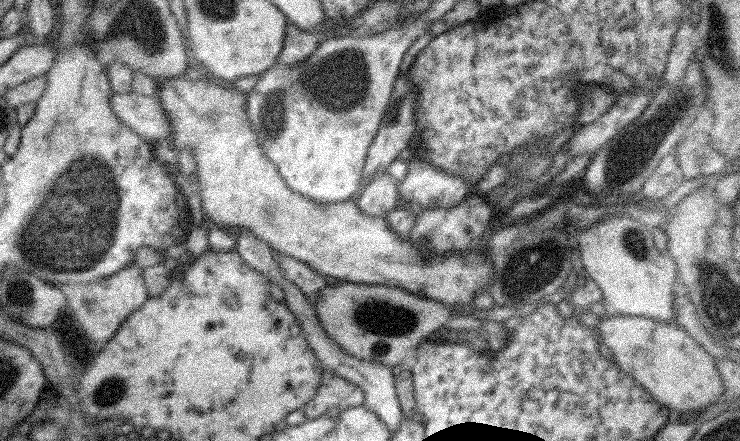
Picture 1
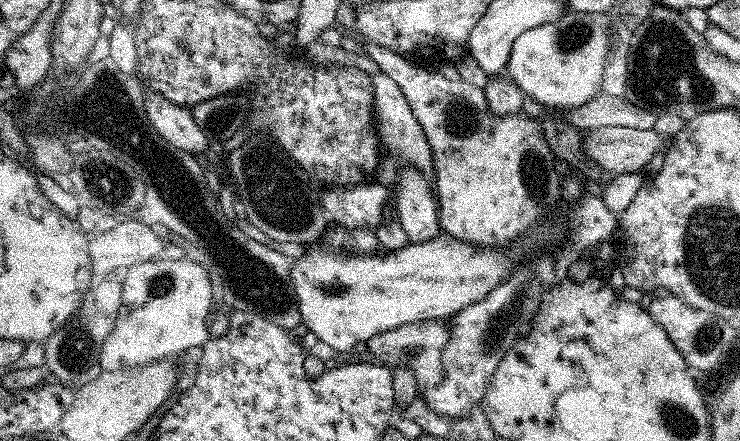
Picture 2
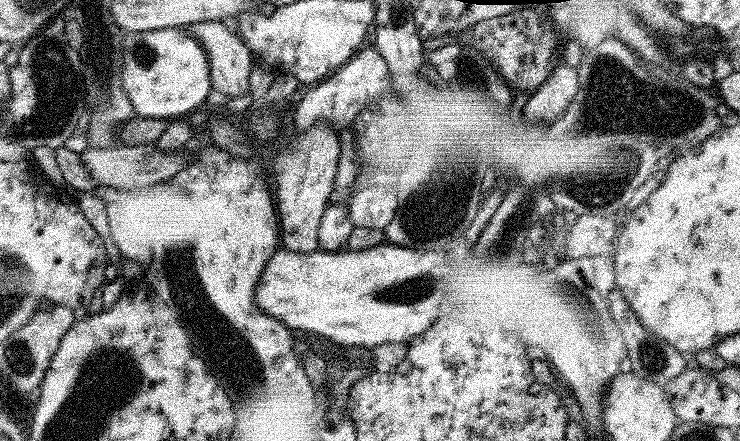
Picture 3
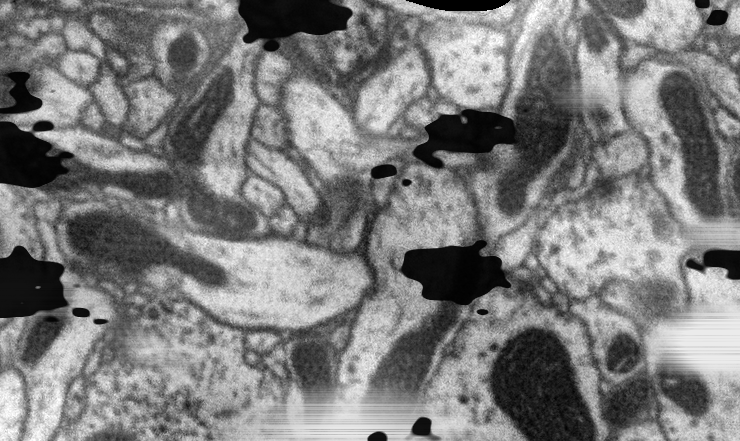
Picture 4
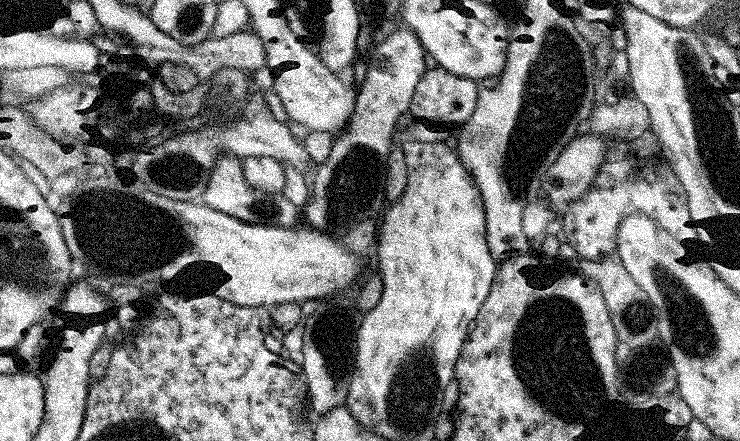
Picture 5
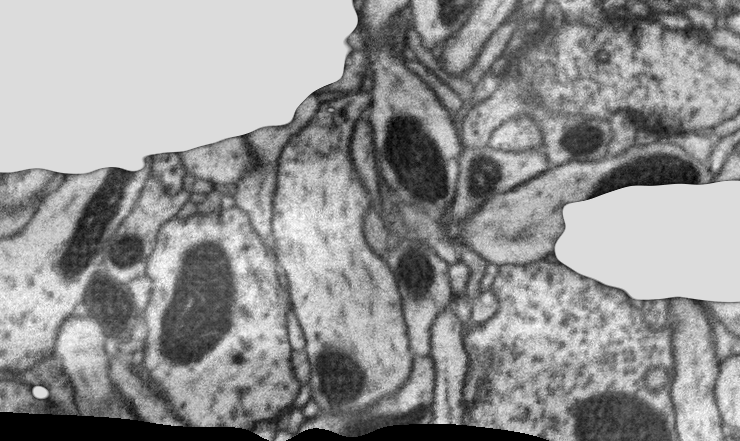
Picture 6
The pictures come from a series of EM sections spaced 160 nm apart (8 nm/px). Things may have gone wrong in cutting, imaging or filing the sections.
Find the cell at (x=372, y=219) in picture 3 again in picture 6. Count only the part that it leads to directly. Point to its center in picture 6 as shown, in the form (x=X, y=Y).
(x=520, y=133)

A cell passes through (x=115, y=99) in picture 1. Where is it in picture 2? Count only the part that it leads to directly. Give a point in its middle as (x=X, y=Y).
(x=619, y=150)

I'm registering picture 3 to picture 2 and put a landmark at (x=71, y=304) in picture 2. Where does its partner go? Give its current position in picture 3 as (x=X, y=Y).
(x=654, y=298)

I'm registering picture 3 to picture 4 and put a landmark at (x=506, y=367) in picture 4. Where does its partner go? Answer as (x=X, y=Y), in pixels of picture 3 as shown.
(x=135, y=368)

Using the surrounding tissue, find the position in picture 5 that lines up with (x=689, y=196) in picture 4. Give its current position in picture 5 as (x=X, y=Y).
(x=698, y=161)

